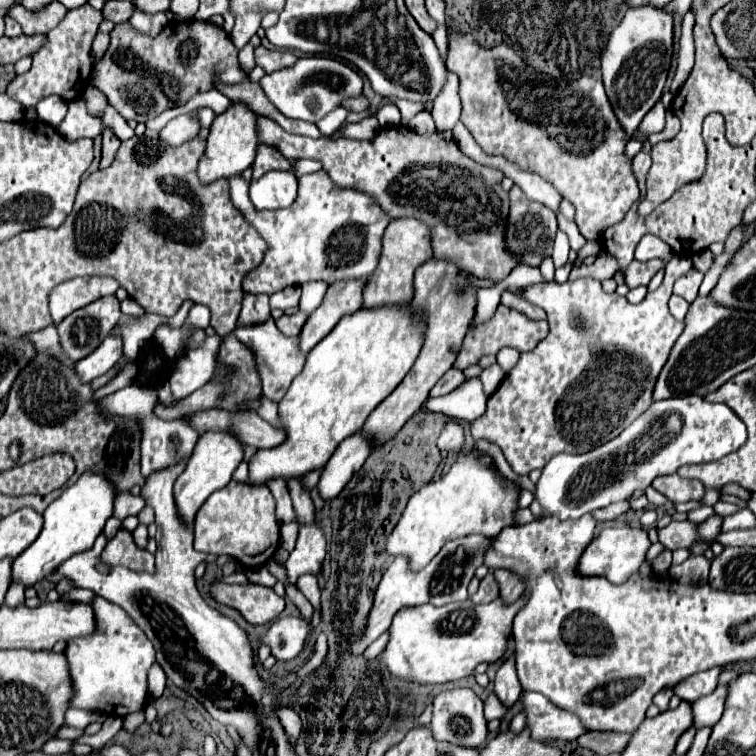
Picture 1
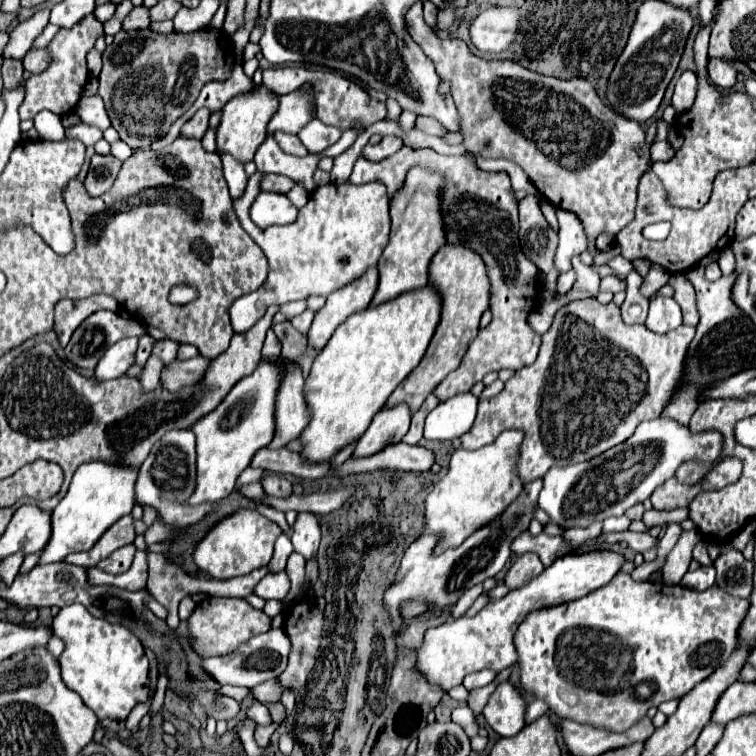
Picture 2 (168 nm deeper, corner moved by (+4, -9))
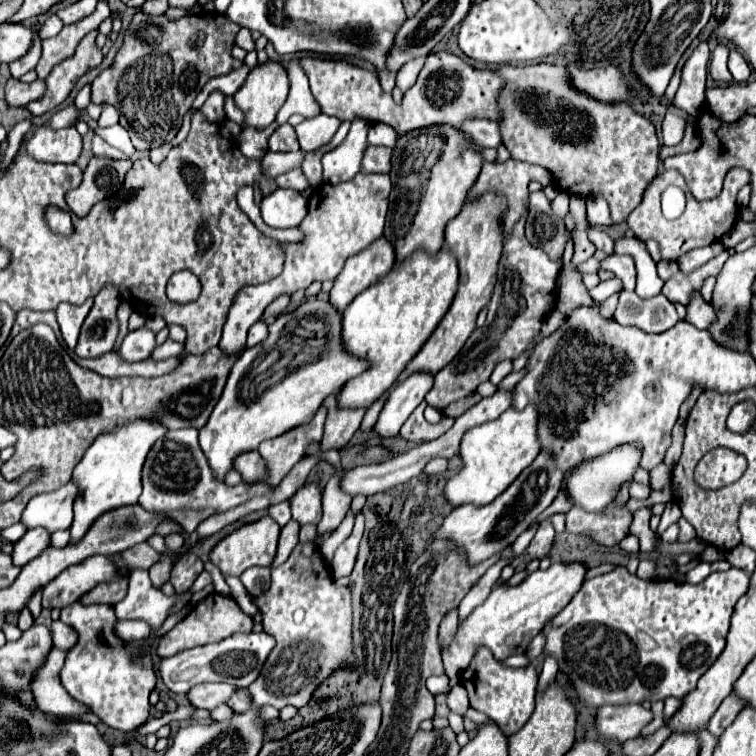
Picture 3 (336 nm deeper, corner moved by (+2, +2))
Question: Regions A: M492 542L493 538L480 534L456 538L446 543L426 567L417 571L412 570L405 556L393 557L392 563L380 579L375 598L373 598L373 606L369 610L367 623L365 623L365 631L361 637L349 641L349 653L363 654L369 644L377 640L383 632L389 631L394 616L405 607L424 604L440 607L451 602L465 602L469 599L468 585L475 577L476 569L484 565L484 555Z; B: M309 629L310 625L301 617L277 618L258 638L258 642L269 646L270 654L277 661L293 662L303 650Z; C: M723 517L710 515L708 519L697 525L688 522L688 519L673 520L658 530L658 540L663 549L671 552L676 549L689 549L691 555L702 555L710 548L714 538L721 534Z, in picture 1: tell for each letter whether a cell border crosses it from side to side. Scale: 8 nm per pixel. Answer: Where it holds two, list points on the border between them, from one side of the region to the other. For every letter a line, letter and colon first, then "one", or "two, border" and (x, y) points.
A: one
B: one
C: two, border (697, 525), (696, 529), (700, 540), (689, 549)

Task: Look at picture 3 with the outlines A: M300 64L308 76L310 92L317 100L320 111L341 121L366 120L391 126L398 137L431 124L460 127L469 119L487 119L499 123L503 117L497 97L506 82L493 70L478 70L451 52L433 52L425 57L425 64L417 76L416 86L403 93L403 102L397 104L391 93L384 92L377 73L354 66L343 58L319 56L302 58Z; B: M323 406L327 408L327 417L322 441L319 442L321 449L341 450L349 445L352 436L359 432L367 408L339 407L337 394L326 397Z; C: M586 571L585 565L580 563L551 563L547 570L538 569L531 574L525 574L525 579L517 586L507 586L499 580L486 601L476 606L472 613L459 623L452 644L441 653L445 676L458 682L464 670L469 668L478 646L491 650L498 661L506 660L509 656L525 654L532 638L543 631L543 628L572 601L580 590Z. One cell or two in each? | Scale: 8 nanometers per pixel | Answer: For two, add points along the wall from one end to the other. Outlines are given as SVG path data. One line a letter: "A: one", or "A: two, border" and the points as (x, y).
A: one
B: one
C: one

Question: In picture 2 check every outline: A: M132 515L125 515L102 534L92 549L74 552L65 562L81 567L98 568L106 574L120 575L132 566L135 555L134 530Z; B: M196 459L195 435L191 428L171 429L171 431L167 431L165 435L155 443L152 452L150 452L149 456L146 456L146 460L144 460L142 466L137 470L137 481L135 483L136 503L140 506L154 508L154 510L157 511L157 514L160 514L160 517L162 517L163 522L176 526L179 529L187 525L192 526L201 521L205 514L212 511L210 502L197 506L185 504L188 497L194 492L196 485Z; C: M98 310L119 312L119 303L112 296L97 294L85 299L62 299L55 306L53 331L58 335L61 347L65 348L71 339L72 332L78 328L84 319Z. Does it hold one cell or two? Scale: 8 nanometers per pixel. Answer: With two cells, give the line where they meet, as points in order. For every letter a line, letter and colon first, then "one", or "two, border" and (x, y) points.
A: two, border (131, 543), (123, 544), (114, 550), (107, 557), (103, 558), (96, 565), (97, 567)
B: one
C: one

